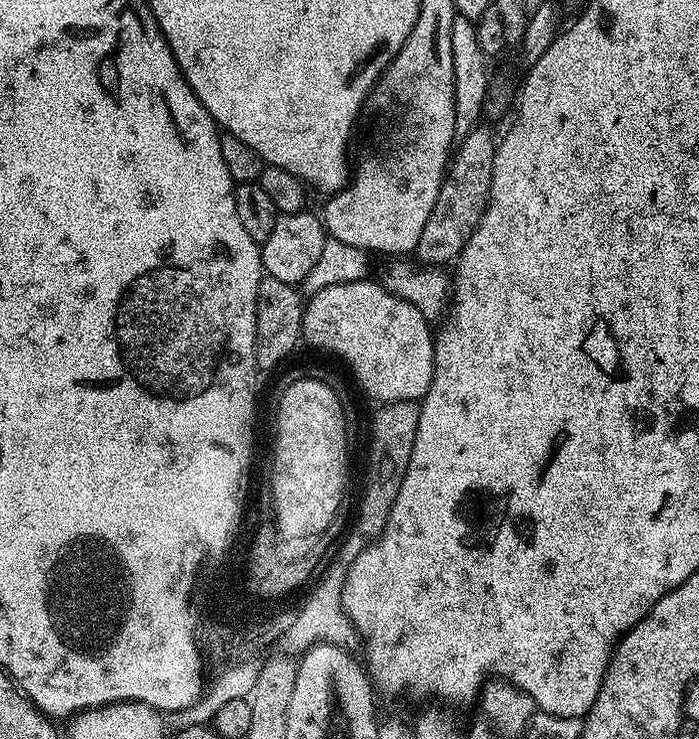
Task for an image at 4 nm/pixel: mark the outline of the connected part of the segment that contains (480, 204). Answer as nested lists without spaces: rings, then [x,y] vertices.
[[[484,127],[471,128],[463,135],[455,149],[454,159],[445,175],[444,185],[440,188],[438,202],[434,206],[434,214],[430,214],[426,230],[422,230],[422,238],[418,238],[414,256],[421,265],[451,265],[466,246],[470,234],[474,234],[486,210],[490,186],[494,182],[494,156],[498,140],[495,135],[492,137],[490,129]]]

